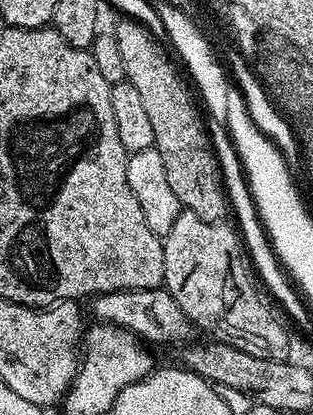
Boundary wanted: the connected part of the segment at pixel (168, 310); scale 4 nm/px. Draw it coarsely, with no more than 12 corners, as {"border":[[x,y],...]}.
{"border":[[162,286],[97,295],[97,321],[146,344],[182,342],[196,327]]}

